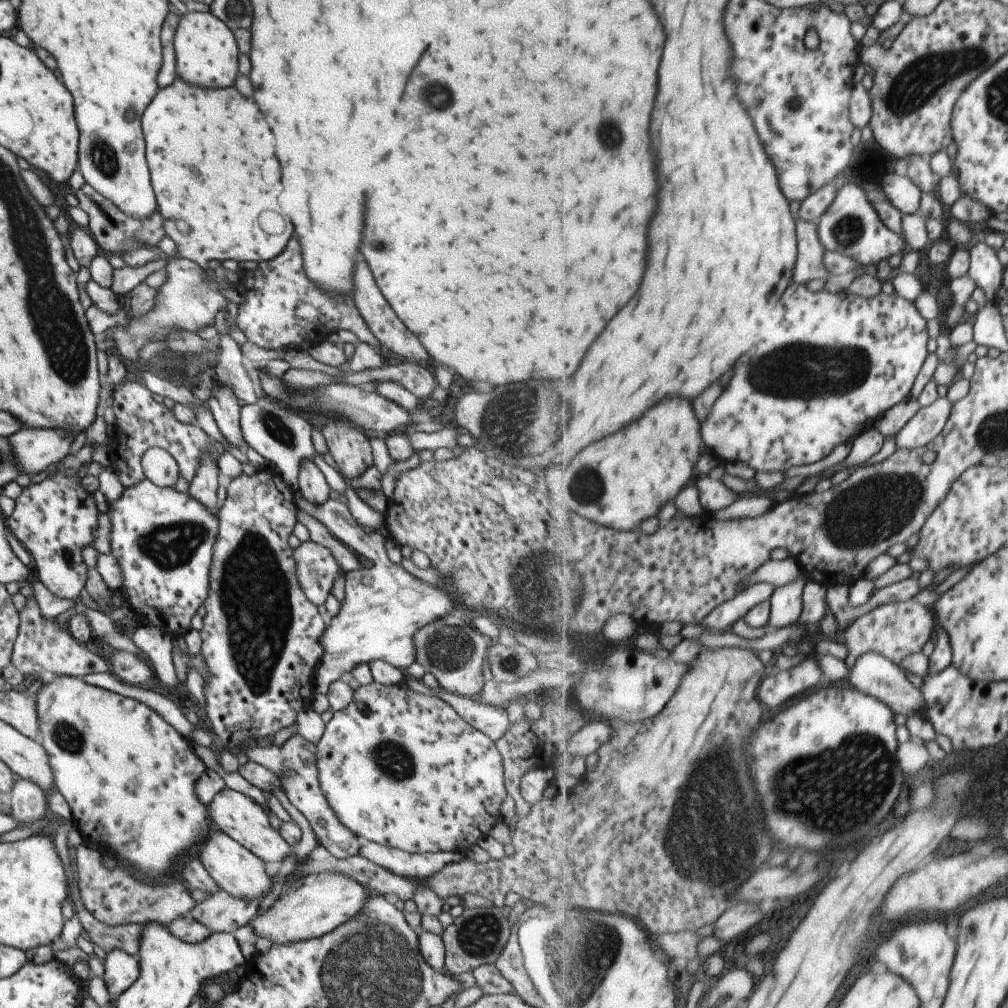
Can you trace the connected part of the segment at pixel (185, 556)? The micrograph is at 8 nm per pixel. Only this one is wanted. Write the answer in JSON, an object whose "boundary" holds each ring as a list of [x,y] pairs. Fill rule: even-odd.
{"boundary":[[[149,479],[125,487],[120,497],[108,503],[111,521],[111,554],[121,567],[124,581],[119,588],[125,602],[136,614],[137,624],[161,628],[170,638],[190,629],[189,620],[207,596],[208,572],[212,546],[218,533],[218,518],[189,493],[177,492],[173,487],[155,486]]]}

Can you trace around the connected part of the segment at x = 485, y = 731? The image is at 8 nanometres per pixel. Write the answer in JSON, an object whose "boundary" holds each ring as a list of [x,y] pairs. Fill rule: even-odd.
{"boundary":[[[408,678],[403,682],[414,692],[434,696],[446,702],[467,724],[493,742],[499,740],[508,729],[509,720],[505,708],[481,702],[477,697],[449,693],[445,689],[429,690],[422,681]]]}

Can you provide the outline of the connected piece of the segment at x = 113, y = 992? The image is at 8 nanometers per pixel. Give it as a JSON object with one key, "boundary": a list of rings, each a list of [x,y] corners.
{"boundary":[[[120,950],[106,953],[103,963],[103,980],[107,989],[108,1002],[114,1004],[116,998],[138,977],[137,957],[129,956]]]}

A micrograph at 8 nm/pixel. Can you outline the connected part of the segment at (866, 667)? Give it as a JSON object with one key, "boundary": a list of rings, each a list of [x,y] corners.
{"boundary":[[[871,651],[857,659],[850,669],[849,683],[857,690],[887,703],[887,706],[890,706],[895,714],[905,714],[908,717],[919,714],[919,712],[926,713],[924,708],[926,706],[926,698],[921,688],[917,688],[907,678],[899,665],[887,660],[881,653]]]}

